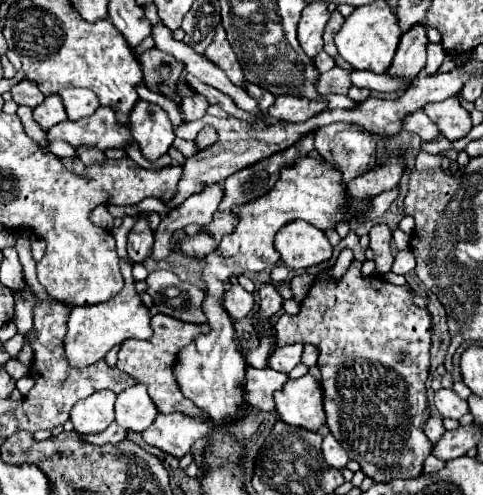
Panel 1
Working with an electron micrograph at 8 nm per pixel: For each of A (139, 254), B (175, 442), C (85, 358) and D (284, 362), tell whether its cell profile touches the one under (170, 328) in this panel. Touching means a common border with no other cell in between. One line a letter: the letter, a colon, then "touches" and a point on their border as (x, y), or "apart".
A: apart
B: touches (184, 413)
C: touches (141, 339)
D: apart

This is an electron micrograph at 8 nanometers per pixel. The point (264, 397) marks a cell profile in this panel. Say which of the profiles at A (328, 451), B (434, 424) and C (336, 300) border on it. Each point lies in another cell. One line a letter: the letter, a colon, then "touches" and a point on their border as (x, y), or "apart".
A: apart
B: apart
C: apart

